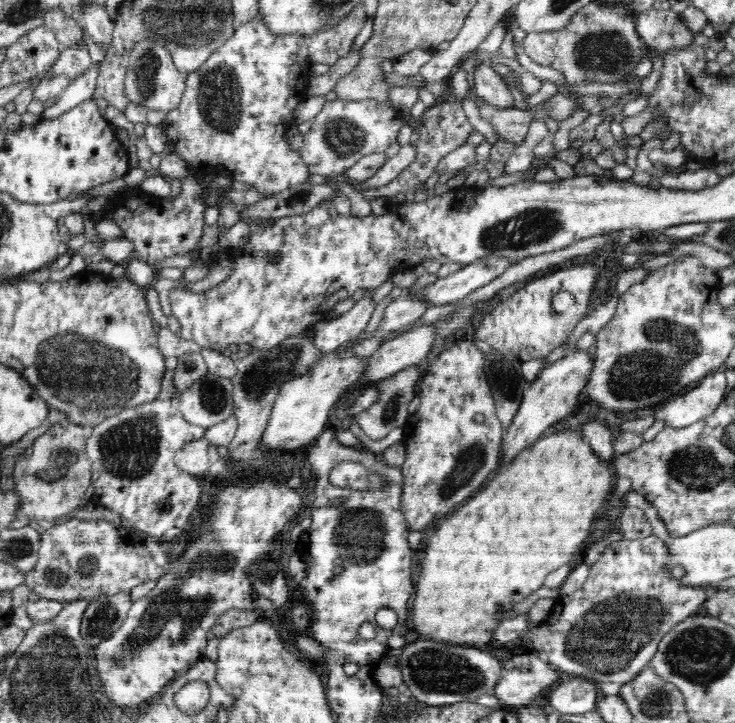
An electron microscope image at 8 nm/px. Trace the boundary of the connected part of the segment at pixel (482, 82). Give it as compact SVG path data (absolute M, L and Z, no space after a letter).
M481 62L475 68L474 74L475 91L477 96L483 98L489 105L507 109L514 107L514 97L505 85L500 74L496 73L487 62Z

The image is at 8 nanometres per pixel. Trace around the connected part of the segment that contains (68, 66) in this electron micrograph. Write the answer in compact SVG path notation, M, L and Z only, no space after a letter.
M86 44L72 45L71 48L61 48L58 60L52 64L48 77L64 76L68 79L78 78L92 66L89 50Z

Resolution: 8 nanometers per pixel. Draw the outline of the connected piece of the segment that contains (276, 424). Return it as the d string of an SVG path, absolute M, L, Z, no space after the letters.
M357 355L345 359L335 357L332 361L316 363L312 371L281 384L270 414L270 422L262 436L262 447L293 453L298 448L316 441L327 427L332 413L342 408L340 398L345 390L361 379L366 359Z

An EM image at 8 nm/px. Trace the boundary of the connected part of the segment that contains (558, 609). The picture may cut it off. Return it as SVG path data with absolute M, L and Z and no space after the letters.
M658 536L612 542L589 567L589 575L582 588L555 599L550 616L530 630L527 644L566 677L574 674L574 677L620 685L631 682L649 664L665 634L684 619L701 614L704 602L717 592L714 589L690 587L672 577L666 569L668 558L670 553L667 545Z

